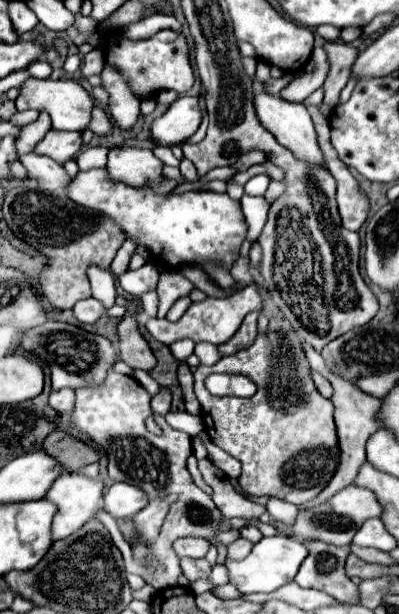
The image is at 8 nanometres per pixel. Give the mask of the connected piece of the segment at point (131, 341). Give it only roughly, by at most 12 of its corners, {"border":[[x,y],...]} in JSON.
{"border":[[124,297],[128,313],[118,325],[120,359],[150,371],[154,355],[136,325],[136,305]]}

